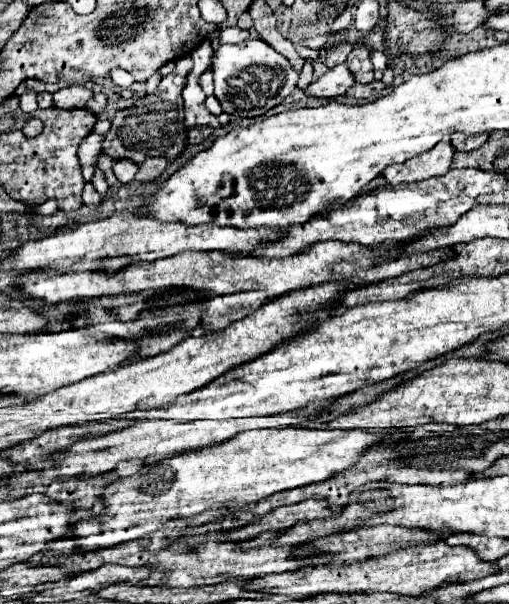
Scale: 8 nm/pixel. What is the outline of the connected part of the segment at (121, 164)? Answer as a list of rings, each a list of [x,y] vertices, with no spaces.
[[[116,159],[112,169],[114,169],[114,175],[118,177],[120,183],[128,183],[128,181],[134,179],[134,175],[138,171],[138,165],[134,161],[130,161],[130,159]]]

